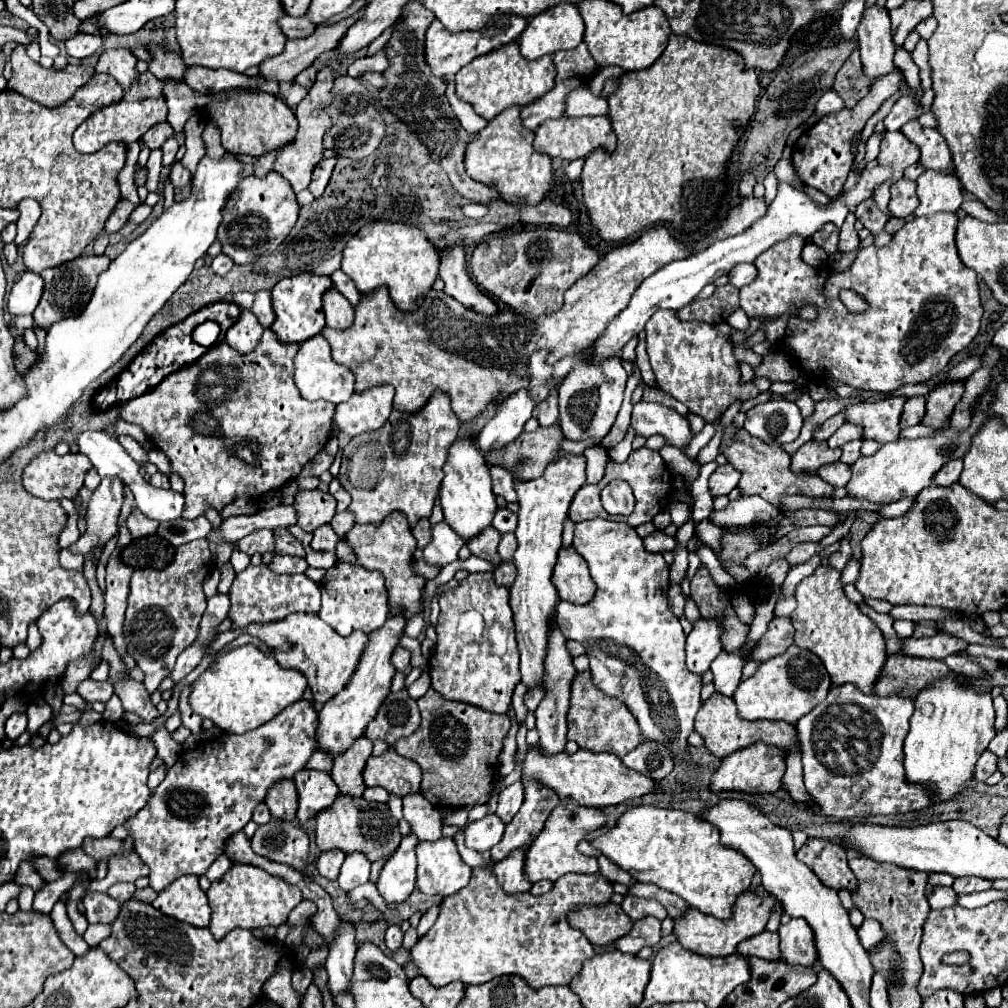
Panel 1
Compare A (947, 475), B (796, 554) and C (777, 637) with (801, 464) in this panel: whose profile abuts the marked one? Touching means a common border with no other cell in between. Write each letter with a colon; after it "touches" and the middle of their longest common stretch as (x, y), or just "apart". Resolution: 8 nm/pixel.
A: apart
B: apart
C: apart

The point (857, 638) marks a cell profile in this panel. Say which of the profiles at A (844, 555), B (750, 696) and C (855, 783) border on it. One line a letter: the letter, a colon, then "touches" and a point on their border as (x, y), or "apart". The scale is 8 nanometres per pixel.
A: touches (834, 568)
B: touches (818, 658)
C: touches (854, 686)

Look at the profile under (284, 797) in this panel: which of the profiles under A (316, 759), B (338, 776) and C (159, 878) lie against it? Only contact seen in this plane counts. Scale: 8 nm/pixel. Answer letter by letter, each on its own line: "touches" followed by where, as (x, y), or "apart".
A: apart
B: apart
C: touches (272, 784)

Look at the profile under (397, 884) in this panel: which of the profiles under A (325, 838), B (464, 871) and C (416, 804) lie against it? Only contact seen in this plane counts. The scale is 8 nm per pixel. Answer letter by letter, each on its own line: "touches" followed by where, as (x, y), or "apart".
A: touches (397, 848)
B: touches (416, 865)
C: touches (416, 836)

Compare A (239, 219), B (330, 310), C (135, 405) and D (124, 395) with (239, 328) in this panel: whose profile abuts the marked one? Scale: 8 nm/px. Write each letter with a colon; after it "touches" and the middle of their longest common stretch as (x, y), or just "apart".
A: apart
B: apart
C: touches (240, 353)
D: touches (236, 319)

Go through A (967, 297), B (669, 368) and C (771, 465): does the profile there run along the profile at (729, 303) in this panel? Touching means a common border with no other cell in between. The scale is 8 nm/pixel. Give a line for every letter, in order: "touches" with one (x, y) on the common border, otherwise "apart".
A: touches (739, 298)
B: touches (692, 320)
C: apart

